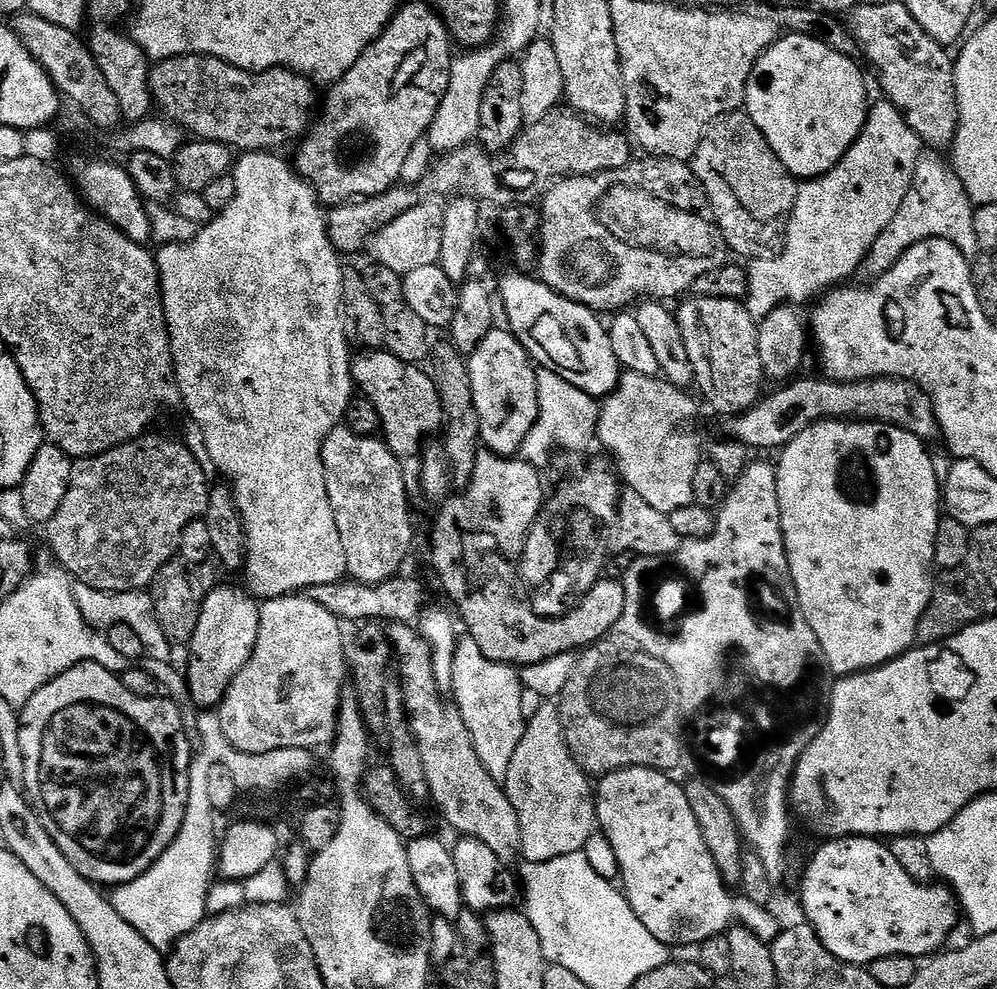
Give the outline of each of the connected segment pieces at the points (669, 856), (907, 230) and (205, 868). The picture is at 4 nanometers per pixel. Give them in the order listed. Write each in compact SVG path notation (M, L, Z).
M620 768L608 773L594 788L596 824L610 846L614 846L620 867L618 880L634 914L638 914L638 922L666 945L700 944L733 927L736 900L728 893L731 892L729 885L718 874L718 866L714 866L706 842L702 842L702 830L698 830L683 787L676 785L672 778L655 768Z
M921 151L918 162L914 166L914 178L908 187L906 198L894 214L890 226L878 234L868 252L867 267L876 268L877 273L893 268L896 259L908 248L913 248L923 240L945 240L950 242L962 255L975 257L981 251L978 237L974 234L974 205L966 194L966 186L962 186L962 178L952 169L951 163L944 160L939 151Z
M196 778L188 785L184 818L170 846L139 878L117 885L109 900L114 910L152 946L161 952L174 948L186 933L207 917L206 900L216 866L214 809L206 792L206 782Z

